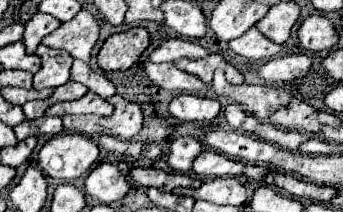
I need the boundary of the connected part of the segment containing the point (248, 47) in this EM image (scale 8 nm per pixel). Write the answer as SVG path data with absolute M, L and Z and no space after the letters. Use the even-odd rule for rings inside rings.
M251 27L245 35L229 41L229 49L251 61L269 59L269 57L275 57L281 53L281 45L277 45L271 39L267 39L265 35L261 35L257 31L257 27Z

